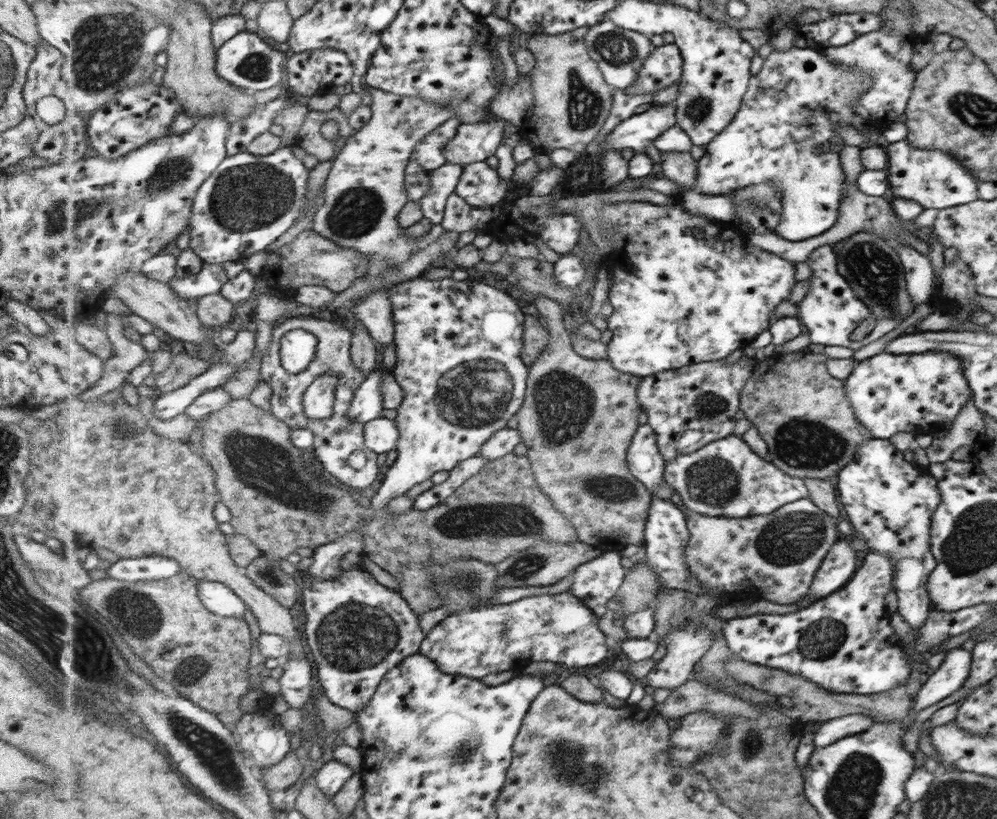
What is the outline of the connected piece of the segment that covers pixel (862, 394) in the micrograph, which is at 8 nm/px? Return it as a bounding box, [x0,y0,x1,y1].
[842,350,972,440]

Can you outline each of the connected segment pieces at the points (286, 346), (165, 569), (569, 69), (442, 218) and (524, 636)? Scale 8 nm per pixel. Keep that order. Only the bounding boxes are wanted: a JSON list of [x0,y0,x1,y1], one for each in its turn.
[[280,328,318,374],[107,555,182,582],[525,32,615,154],[420,163,465,225],[420,592,609,680]]

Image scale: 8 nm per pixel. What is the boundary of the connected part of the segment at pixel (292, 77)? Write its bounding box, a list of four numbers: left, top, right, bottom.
[286,48,355,100]

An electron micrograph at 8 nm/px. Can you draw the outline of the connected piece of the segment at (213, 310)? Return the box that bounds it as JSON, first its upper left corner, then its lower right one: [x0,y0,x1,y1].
[195,292,232,329]

